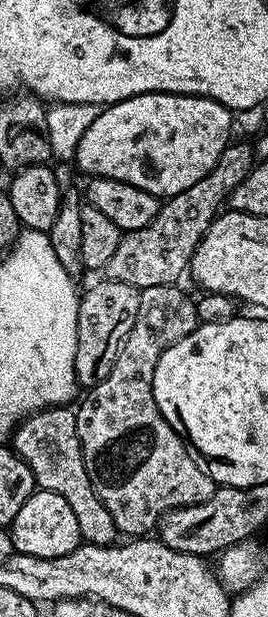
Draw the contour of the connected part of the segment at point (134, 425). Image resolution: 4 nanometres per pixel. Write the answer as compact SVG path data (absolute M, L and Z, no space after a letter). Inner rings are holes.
M181 287L159 288L152 297L157 309L181 309L177 317L153 317L149 321L155 332L166 329L169 334L153 349L148 341L148 323L145 319L138 320L125 340L129 347L122 347L117 353L107 379L88 390L85 398L80 398L81 406L75 409L77 434L91 487L104 501L107 511L111 511L118 534L133 539L152 534L161 518L171 510L211 499L219 487L202 469L201 462L189 454L185 440L163 419L153 394L155 367L163 351L179 343L183 335L199 324L194 298L189 298ZM132 345L133 349L129 349Z

